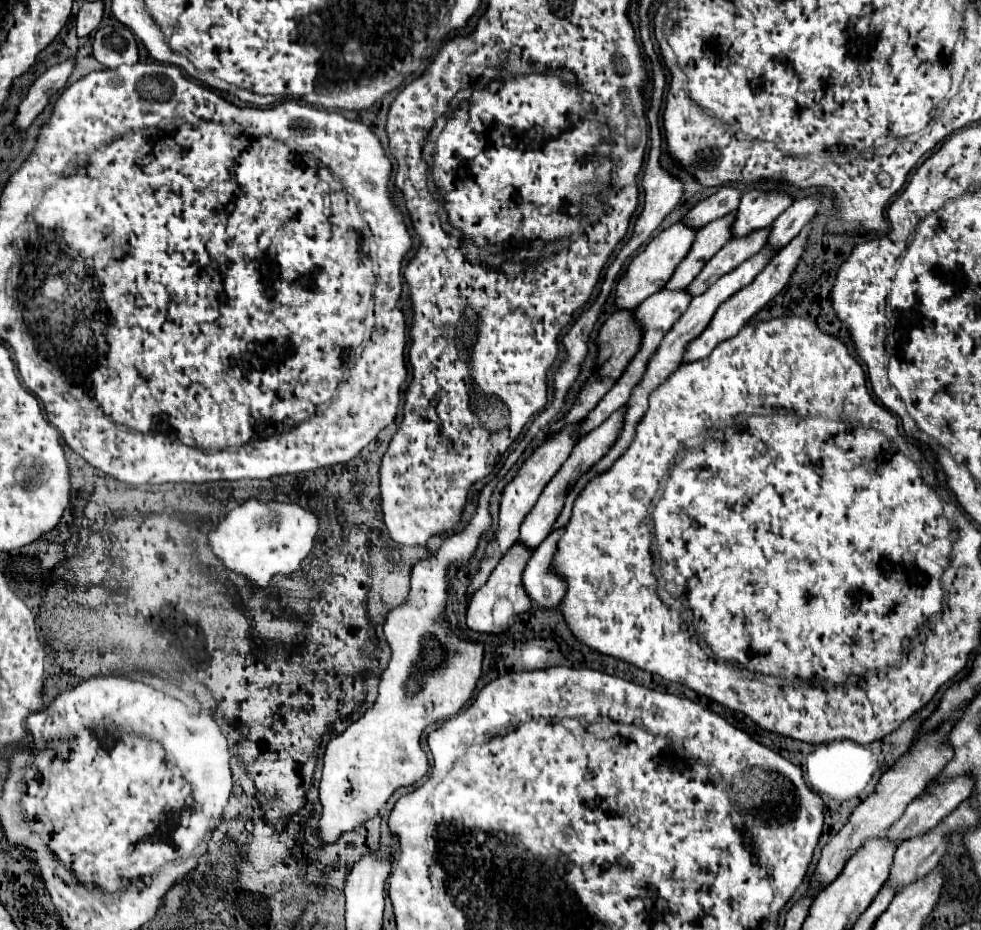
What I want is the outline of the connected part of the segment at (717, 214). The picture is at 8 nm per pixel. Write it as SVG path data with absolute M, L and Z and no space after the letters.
M722 185L714 195L702 199L696 207L688 211L684 221L692 227L704 227L714 219L724 217L726 213L738 209L738 201L742 197L742 191L736 189L734 185Z

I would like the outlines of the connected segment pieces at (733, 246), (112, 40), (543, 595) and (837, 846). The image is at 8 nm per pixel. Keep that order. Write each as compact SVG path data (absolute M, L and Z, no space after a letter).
M762 229L762 233L750 233L750 237L738 237L738 241L726 243L702 269L702 273L688 285L688 291L692 295L704 293L712 283L716 283L722 275L736 269L740 263L750 259L754 253L758 253L766 245L766 237L770 235L770 229Z
M122 23L100 27L94 35L94 57L108 69L120 67L122 63L138 63L138 43L134 33Z
M564 527L554 529L542 541L542 545L538 545L538 549L530 557L530 561L524 569L524 575L522 575L522 583L524 583L526 593L540 607L558 605L566 593L566 581L562 581L562 577L554 575L554 567L552 567L554 553L558 549L558 541L560 541L562 533L564 533Z
M962 709L956 713L956 717L946 727L940 727L936 733L932 733L928 737L922 737L920 743L910 753L902 755L896 761L896 765L890 767L880 777L880 783L878 783L876 791L854 809L854 813L850 815L848 823L822 847L822 855L818 859L818 865L816 865L816 871L814 871L812 879L810 879L810 889L808 889L808 895L812 899L822 889L826 889L826 885L830 881L834 881L834 877L838 877L838 873L844 869L846 861L854 853L858 853L858 849L862 849L862 845L864 845L866 839L882 837L890 829L890 825L894 825L894 821L898 821L898 817L902 817L906 805L910 801L914 801L924 791L924 785L930 781L930 777L934 777L934 773L940 773L942 771L942 767L946 765L946 761L952 755L952 751L946 747L946 735L952 729L954 721L960 717L960 713L962 713Z

